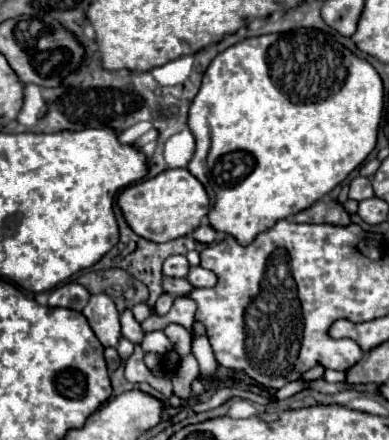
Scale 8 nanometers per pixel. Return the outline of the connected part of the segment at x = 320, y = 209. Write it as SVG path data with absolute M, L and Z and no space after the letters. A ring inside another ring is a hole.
M330 199L330 203L318 201L312 207L296 213L292 217L294 223L326 223L326 225L338 225L338 227L346 227L350 225L350 215L344 211L342 205L338 205L336 201Z

